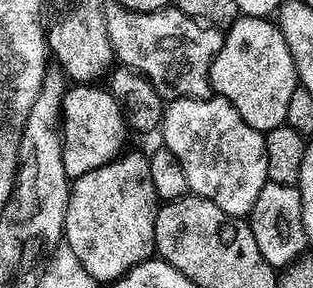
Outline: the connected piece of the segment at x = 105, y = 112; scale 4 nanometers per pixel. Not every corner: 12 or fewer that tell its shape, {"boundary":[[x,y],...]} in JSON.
{"boundary":[[110,89],[63,96],[68,179],[114,162],[129,127]]}

